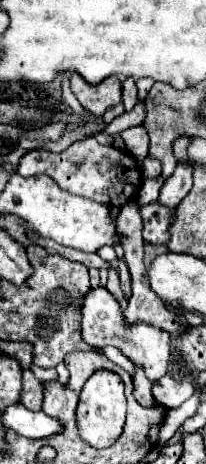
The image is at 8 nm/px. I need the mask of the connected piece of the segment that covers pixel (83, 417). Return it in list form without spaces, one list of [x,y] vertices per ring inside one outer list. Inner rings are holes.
[[[96,371],[84,385],[80,405],[78,405],[78,429],[80,437],[96,447],[110,447],[122,435],[122,427],[126,421],[126,397],[124,397],[124,383],[116,373],[110,371]]]

